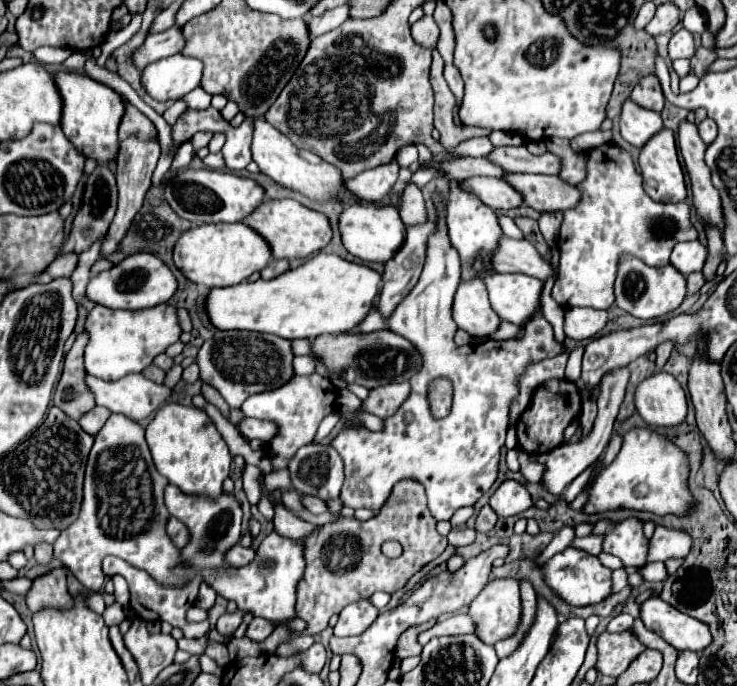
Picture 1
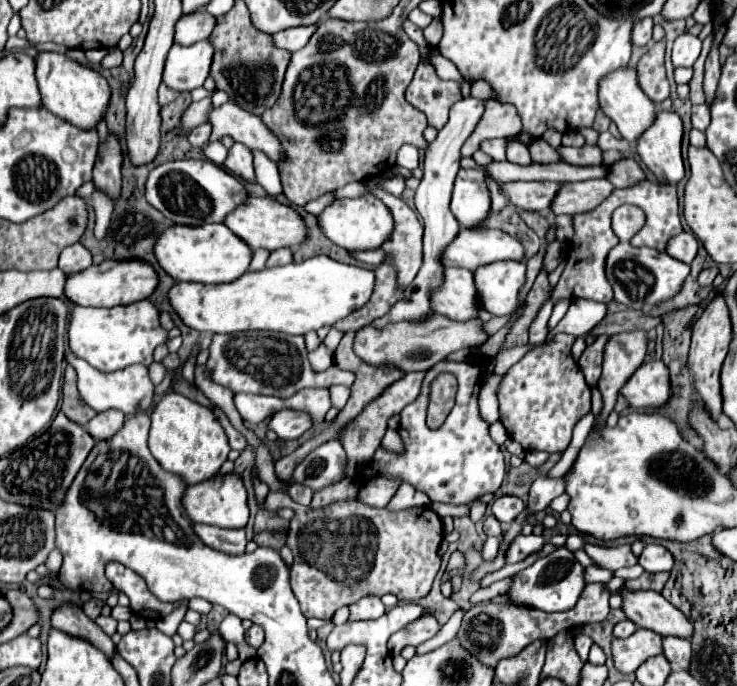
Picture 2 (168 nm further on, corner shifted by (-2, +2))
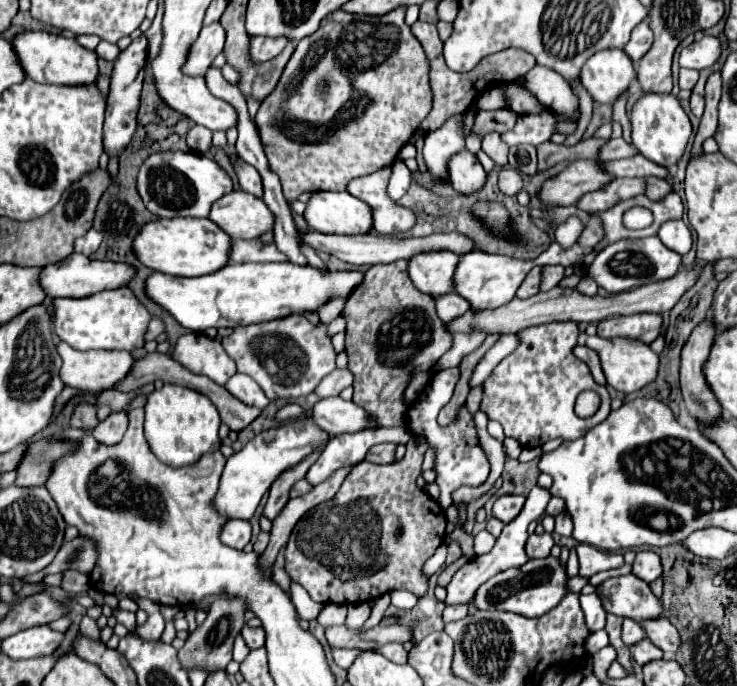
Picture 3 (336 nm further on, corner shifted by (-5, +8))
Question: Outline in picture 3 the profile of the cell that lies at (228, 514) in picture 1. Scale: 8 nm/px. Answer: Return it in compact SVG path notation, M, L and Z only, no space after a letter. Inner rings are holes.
M312 416L296 418L294 422L284 422L284 424L278 424L276 428L256 434L242 450L234 452L228 458L222 472L222 480L220 480L220 490L214 498L214 506L228 518L250 520L262 496L270 490L274 480L282 472L294 468L312 452L320 450L328 442L328 438L330 438L328 432L316 426L316 422L312 422Z

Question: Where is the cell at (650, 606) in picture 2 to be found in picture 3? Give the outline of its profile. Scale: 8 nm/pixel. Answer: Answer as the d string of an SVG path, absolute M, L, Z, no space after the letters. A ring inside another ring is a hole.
M634 574L604 580L596 586L596 594L610 614L632 618L636 622L662 616L662 602L652 594L650 586Z

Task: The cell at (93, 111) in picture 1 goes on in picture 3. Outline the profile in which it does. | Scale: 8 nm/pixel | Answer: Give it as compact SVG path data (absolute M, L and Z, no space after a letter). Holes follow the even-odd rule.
M24 30L12 38L12 48L24 64L24 74L40 84L58 84L58 86L78 86L92 84L98 76L98 56L94 50L88 50L76 42L76 38L66 38L60 34L50 34L44 30Z

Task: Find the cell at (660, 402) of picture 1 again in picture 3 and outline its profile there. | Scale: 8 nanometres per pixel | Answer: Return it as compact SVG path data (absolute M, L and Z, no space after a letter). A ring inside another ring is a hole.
M582 332L578 336L578 344L580 346L588 346L588 348L592 348L592 350L598 352L600 362L604 366L606 380L618 392L624 392L624 394L636 392L636 390L644 388L646 384L650 384L656 378L656 372L658 372L658 354L654 354L650 350L650 346L644 344L644 342L640 342L640 340L632 340L632 338L600 338L600 336L588 336L588 334Z

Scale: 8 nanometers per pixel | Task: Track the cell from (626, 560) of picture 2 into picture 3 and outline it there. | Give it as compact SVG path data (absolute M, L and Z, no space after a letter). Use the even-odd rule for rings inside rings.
M578 544L576 554L578 554L578 562L580 562L578 576L582 576L582 578L590 578L596 572L610 570L610 568L618 568L618 566L624 564L622 554L602 552L602 550L596 550L596 548L586 546L586 544Z

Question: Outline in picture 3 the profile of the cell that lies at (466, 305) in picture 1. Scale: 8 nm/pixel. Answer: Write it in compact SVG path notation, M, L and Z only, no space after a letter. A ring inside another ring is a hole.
M428 250L428 254L416 254L408 260L408 274L414 286L426 294L446 294L454 290L452 274L458 264L458 256L448 250Z

